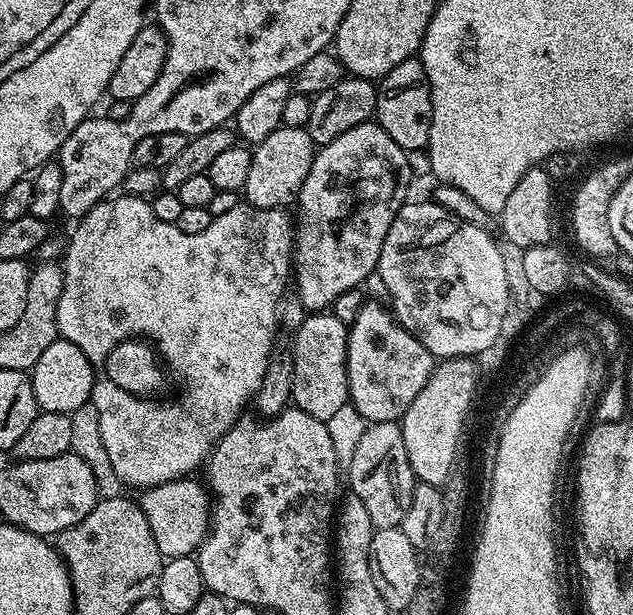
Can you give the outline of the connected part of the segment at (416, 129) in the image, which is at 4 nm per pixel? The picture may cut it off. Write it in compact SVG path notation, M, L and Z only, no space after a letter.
M410 58L399 62L395 70L382 76L377 84L376 123L380 131L385 132L401 147L402 153L428 149L431 138L431 118L433 117L433 99L429 89L427 70L420 59Z

